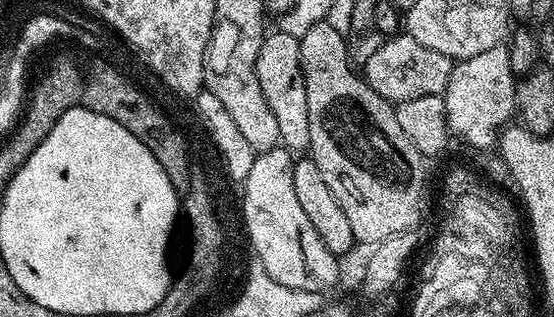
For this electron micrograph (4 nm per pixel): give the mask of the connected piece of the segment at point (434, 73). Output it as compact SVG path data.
M398 33L388 36L379 45L363 67L363 78L371 89L375 89L375 93L379 93L379 97L396 105L411 101L411 97L442 94L453 72L453 65L454 60L449 56L435 49L427 49L427 45L419 45L419 41L407 33Z

